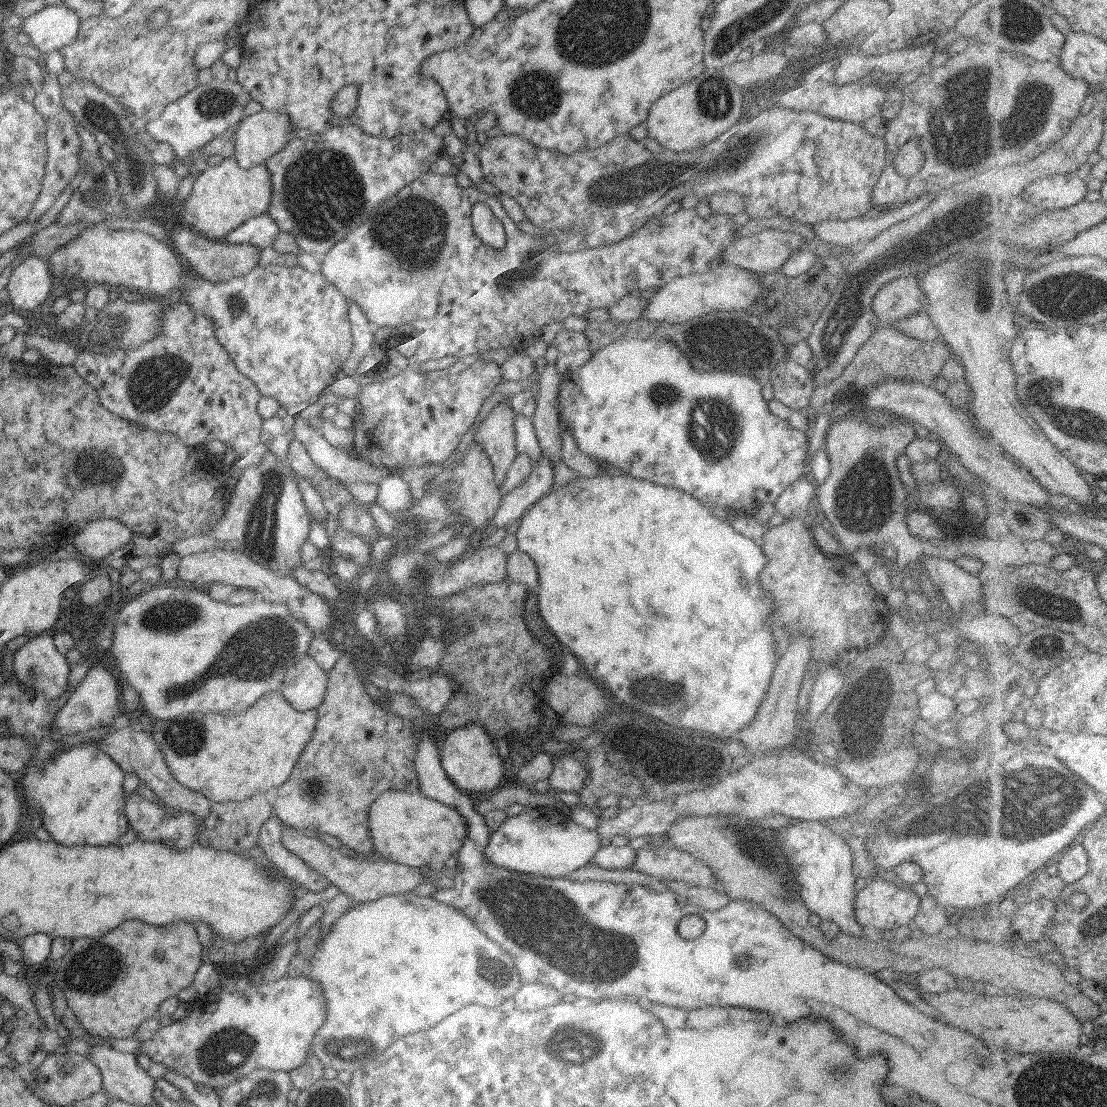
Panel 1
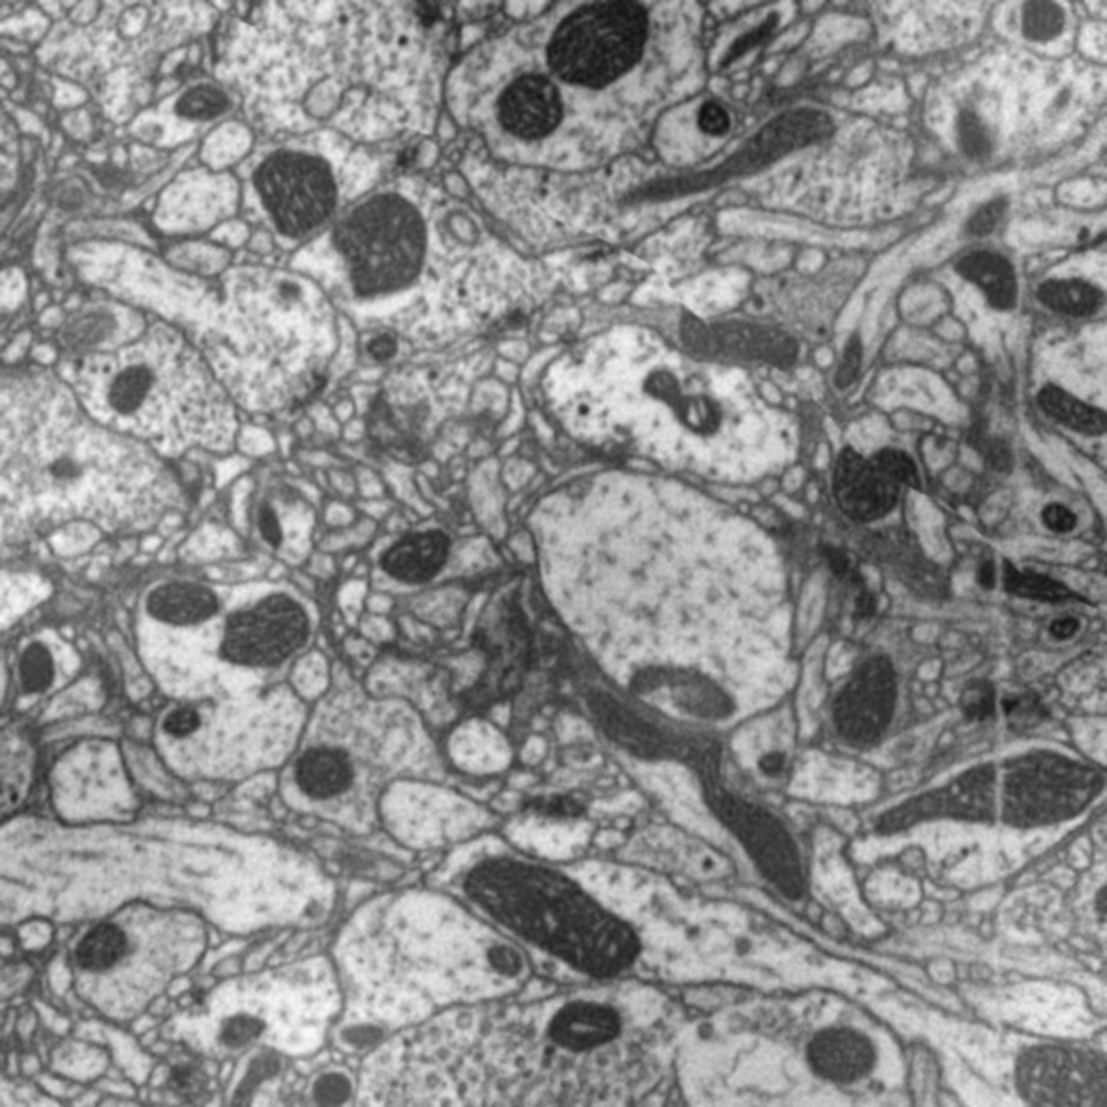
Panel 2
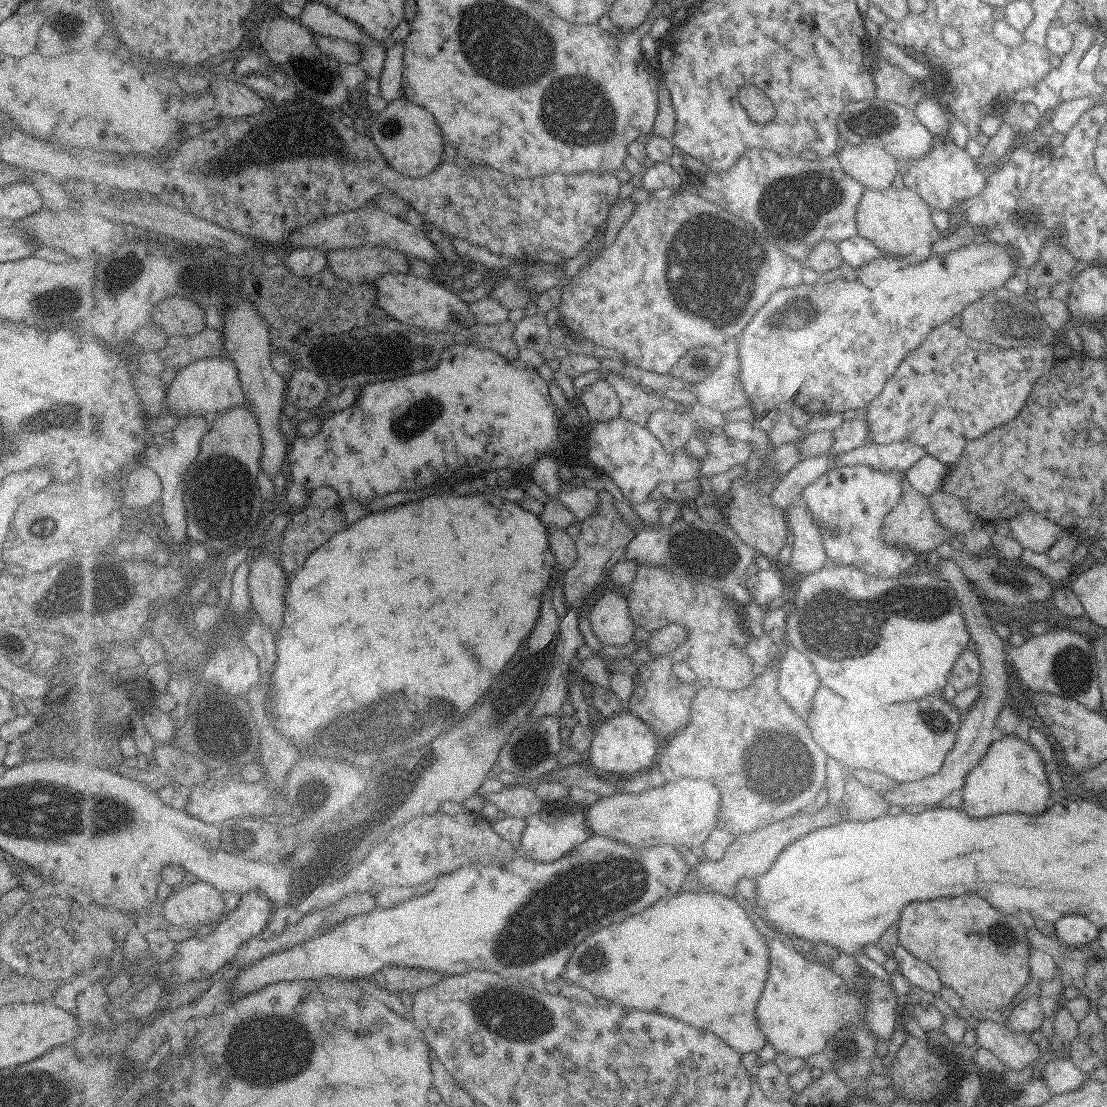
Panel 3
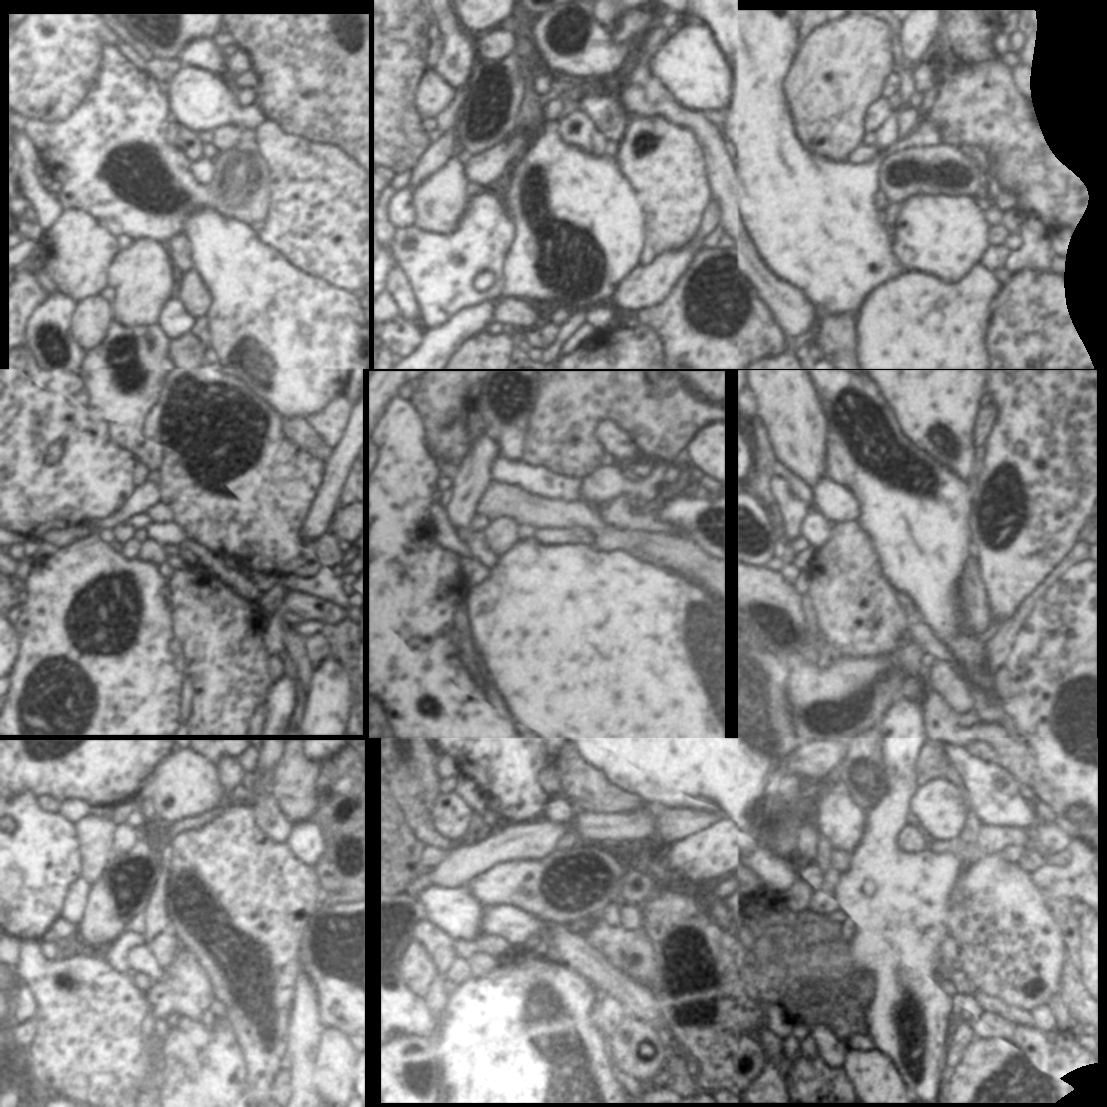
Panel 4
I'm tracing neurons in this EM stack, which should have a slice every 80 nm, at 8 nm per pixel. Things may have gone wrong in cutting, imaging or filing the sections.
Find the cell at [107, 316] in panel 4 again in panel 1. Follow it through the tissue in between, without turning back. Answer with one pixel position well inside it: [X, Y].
[260, 137]

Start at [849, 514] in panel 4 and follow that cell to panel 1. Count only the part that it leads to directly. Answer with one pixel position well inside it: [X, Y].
[543, 843]

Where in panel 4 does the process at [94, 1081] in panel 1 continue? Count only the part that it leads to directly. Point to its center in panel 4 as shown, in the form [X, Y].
[920, 27]

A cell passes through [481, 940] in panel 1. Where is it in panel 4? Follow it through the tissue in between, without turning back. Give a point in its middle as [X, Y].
[921, 343]

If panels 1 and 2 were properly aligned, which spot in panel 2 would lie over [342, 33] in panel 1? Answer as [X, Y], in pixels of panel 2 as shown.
[339, 49]

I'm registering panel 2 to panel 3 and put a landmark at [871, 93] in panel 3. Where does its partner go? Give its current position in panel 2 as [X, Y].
[214, 74]

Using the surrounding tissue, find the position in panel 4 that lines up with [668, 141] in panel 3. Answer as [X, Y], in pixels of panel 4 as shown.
[116, 525]

